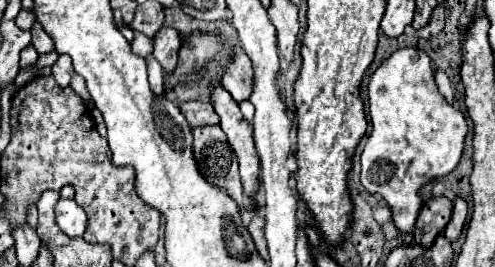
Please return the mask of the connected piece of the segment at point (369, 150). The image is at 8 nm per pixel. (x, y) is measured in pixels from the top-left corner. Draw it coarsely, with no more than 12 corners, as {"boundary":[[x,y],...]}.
{"boundary":[[400,48],[370,78],[360,182],[396,228],[462,156],[464,114],[430,58]]}

